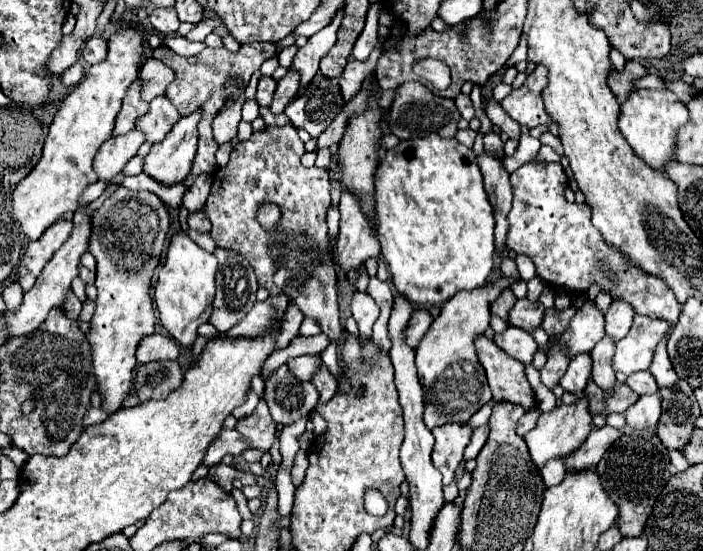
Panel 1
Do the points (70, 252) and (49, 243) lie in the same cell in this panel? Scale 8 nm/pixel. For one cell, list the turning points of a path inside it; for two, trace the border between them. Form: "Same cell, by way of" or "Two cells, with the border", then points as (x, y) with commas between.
Two cells, with the border (23, 291), (32, 289), (44, 266), (64, 245), (70, 232), (74, 229), (72, 218)

